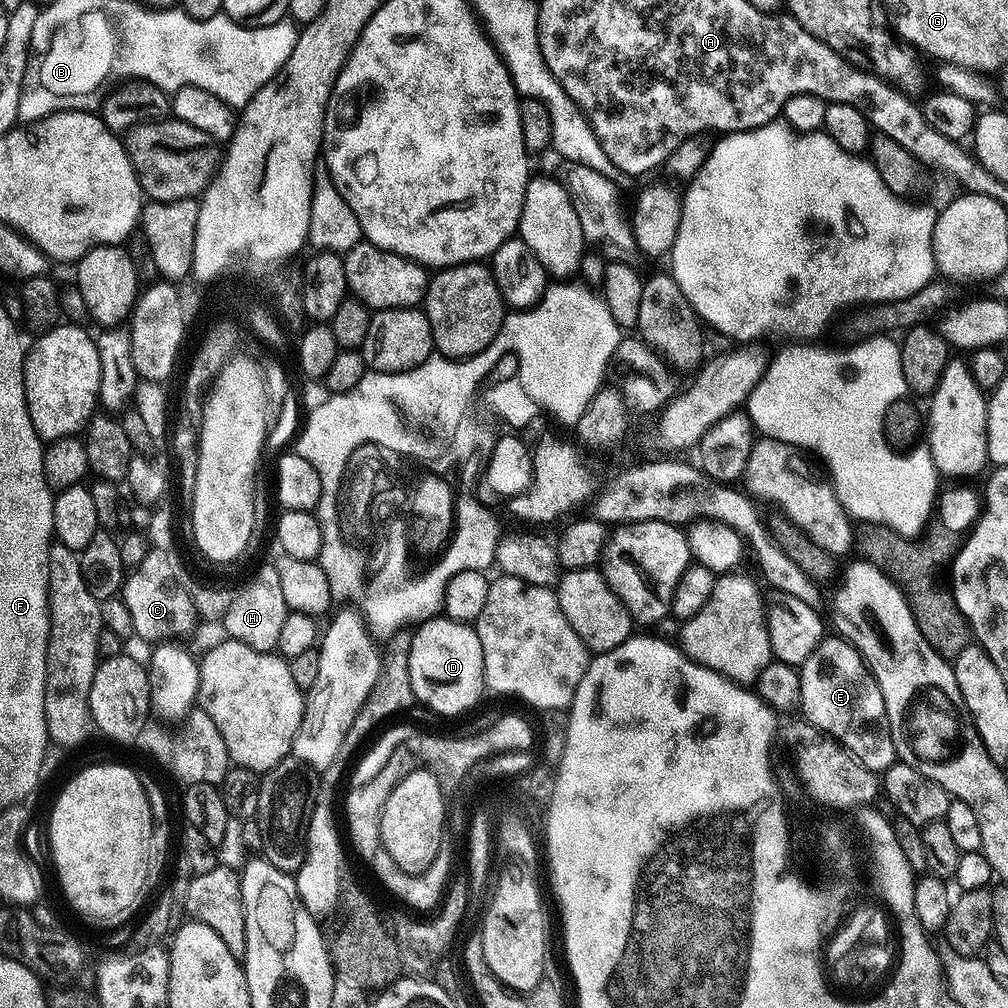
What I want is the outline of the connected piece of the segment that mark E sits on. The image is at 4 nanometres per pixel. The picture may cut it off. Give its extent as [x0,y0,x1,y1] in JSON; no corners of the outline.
[799,654,897,774]

